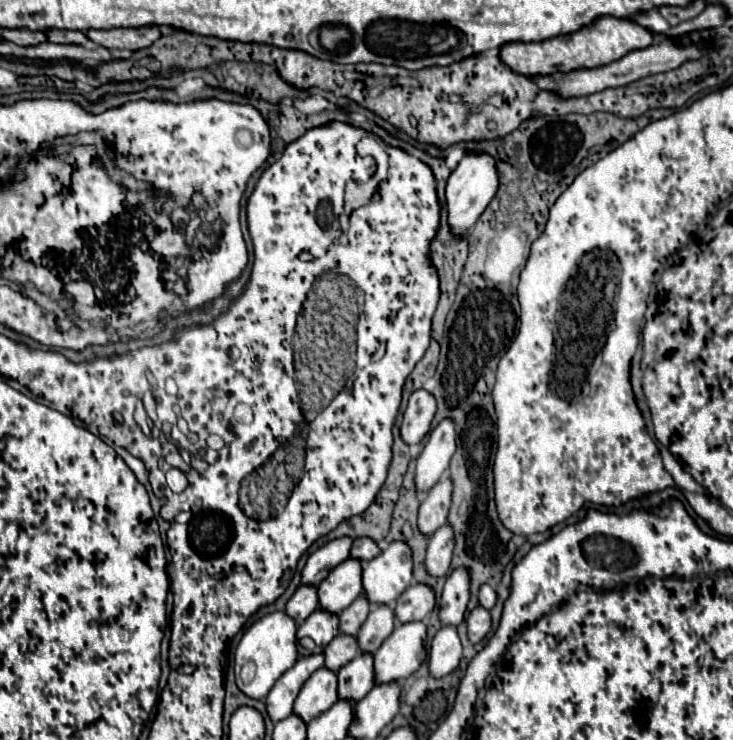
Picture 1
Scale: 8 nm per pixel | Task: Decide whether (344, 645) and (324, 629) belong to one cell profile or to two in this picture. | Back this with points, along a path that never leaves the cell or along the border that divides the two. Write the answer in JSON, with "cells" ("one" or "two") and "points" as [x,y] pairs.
{"cells":"two","points":[[323,653],[324,648],[326,648],[326,646],[328,646],[328,644],[340,633]]}

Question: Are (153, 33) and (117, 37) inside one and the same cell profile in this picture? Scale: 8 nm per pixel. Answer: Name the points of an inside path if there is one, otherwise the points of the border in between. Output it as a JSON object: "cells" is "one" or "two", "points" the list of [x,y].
{"cells":"one","points":[[135,37]]}

